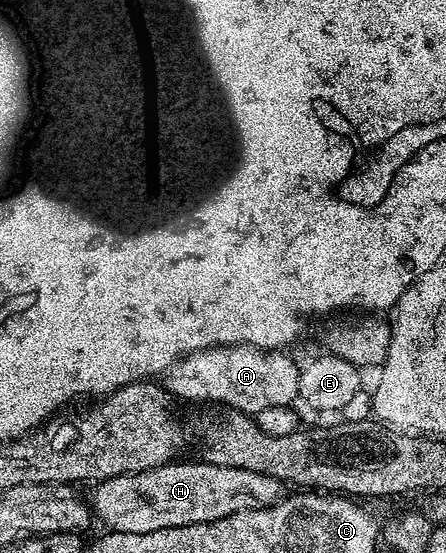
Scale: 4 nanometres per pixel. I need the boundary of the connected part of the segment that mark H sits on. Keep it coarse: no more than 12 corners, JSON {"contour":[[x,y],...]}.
{"contour":[[201,459],[97,482],[105,528],[151,534],[273,508],[283,482]]}

